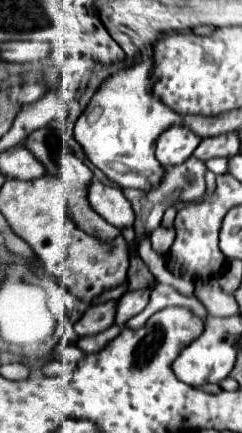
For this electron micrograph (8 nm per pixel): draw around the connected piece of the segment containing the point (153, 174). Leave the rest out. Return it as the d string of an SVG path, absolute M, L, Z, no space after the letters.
M151 48L145 50L145 60L133 68L121 70L101 84L75 122L73 136L83 146L85 156L121 188L153 190L163 182L165 168L155 158L157 138L171 126L189 126L183 114L171 112L165 104L151 96Z

